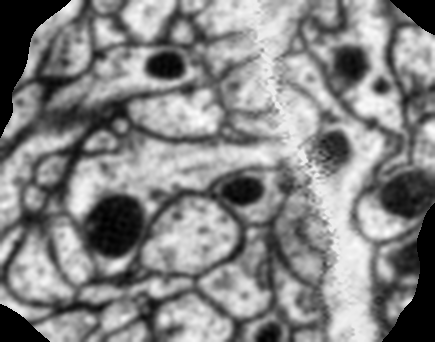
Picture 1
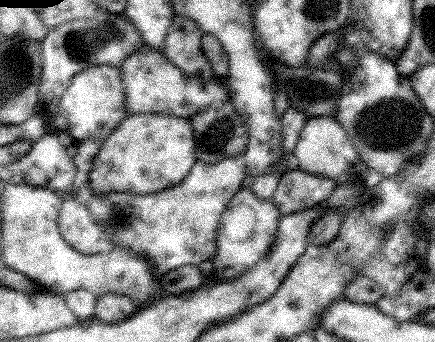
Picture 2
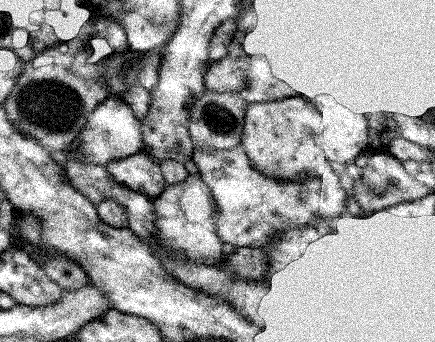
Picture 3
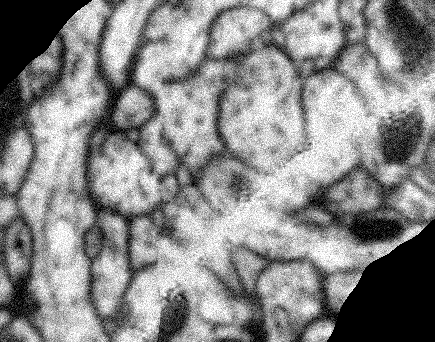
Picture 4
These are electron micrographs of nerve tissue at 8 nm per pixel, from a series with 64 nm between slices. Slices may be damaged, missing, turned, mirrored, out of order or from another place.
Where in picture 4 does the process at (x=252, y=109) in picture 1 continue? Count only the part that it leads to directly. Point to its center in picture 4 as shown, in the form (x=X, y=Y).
(x=143, y=249)

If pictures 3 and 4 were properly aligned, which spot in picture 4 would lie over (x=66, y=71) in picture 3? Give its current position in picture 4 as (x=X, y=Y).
(x=198, y=321)

